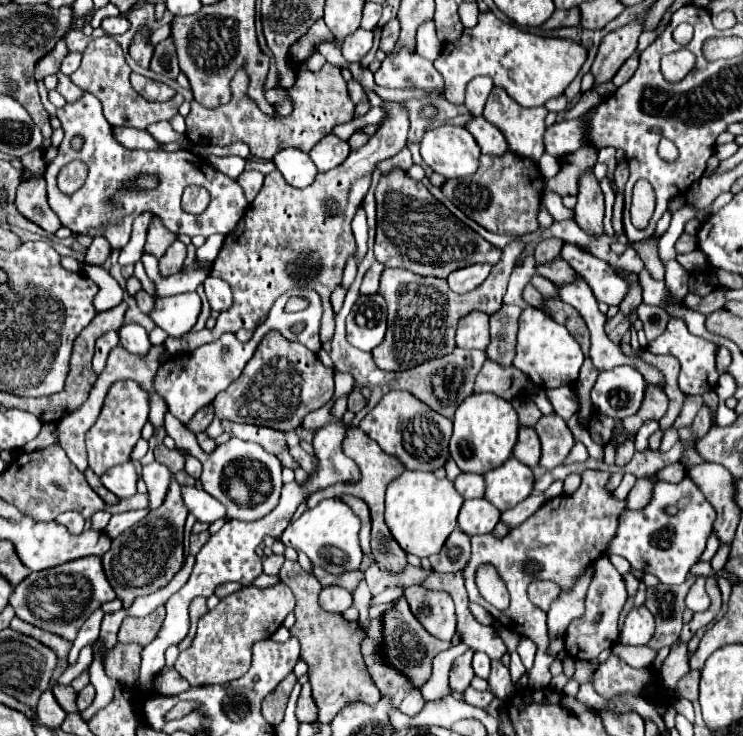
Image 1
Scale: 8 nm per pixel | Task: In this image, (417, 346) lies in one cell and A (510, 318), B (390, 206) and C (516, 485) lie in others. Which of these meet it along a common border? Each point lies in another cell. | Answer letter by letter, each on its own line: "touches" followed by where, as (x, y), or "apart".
A: touches (496, 310)
B: touches (415, 273)
C: apart

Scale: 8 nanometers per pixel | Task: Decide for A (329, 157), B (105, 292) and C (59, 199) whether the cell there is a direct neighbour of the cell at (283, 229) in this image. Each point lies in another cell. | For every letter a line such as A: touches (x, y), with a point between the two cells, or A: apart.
A: touches (336, 166)
B: apart
C: touches (239, 220)

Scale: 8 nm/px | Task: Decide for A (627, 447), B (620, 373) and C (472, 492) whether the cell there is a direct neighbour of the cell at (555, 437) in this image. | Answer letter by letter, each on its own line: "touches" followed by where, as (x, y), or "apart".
A: apart
B: apart
C: apart

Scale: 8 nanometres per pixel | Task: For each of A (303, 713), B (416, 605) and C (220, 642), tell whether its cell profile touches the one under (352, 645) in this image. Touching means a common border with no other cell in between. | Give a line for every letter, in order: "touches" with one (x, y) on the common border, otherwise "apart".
A: touches (315, 700)
B: apart
C: touches (291, 592)

